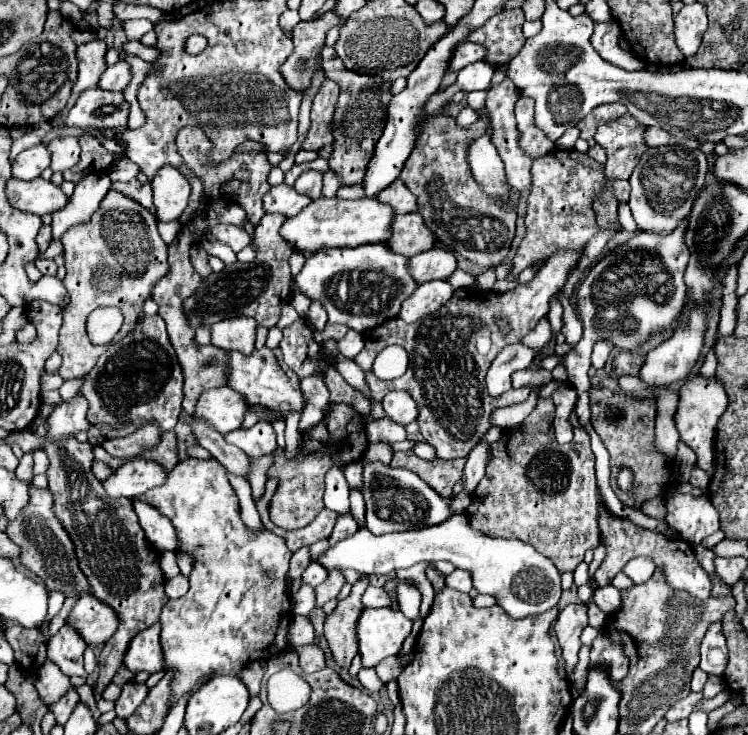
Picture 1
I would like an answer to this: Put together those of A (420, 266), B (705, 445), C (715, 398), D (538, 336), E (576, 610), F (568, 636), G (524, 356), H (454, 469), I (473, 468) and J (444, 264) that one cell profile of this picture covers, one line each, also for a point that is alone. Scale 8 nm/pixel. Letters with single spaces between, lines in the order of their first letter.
A J
B C
D
E F
G
H
I

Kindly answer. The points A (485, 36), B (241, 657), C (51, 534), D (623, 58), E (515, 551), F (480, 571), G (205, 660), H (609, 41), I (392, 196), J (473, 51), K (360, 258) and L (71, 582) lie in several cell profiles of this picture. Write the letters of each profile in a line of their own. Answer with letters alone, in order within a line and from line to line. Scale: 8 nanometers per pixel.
A
B G
C L
D H
E F
I
J
K

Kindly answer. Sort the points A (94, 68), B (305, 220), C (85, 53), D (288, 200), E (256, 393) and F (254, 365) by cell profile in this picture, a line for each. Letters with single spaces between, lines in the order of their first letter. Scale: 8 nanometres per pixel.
A C
B
D
E F

